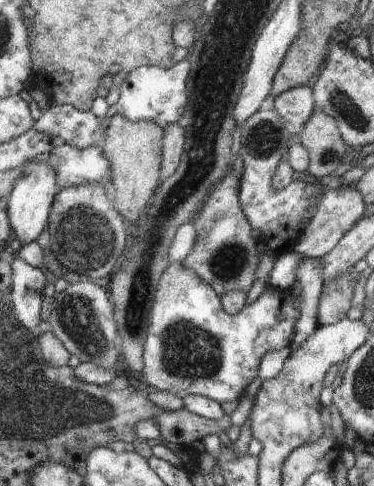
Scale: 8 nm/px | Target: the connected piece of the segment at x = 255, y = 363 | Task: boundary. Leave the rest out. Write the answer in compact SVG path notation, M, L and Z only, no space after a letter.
M180 262L169 263L162 272L149 313L149 326L142 350L143 376L157 390L172 392L179 398L201 395L219 404L240 400L245 395L247 385L258 376L261 358L267 352L290 346L293 342L298 316L298 302L294 296L274 286L265 289L253 304L246 304L239 314L231 316L223 310L221 296L193 270L185 268Z

